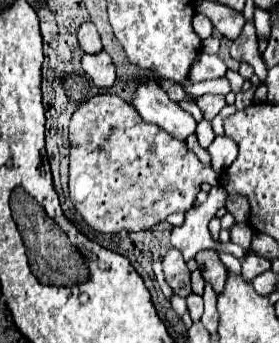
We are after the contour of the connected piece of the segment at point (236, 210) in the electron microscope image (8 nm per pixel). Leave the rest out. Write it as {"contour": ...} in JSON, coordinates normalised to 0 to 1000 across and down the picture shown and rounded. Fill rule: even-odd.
{"contour":[[[817,569],[817,580],[810,580],[810,609],[817,609],[817,621],[839,627],[846,650],[882,650],[889,609],[896,609],[882,574],[867,574],[867,569]]]}

